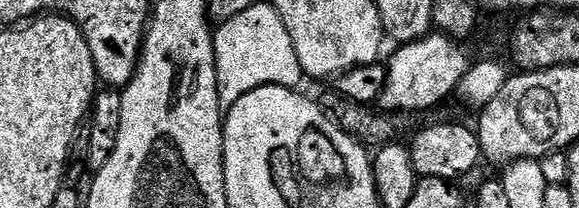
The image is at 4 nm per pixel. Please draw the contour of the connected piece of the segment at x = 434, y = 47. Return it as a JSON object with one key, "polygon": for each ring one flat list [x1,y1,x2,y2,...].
{"polygon":[[429,34,412,44,401,44,392,61,387,61,388,84,380,95,378,104,385,113,424,112,436,108,447,96,455,93,458,82,468,73,470,59,465,45,451,36]]}

